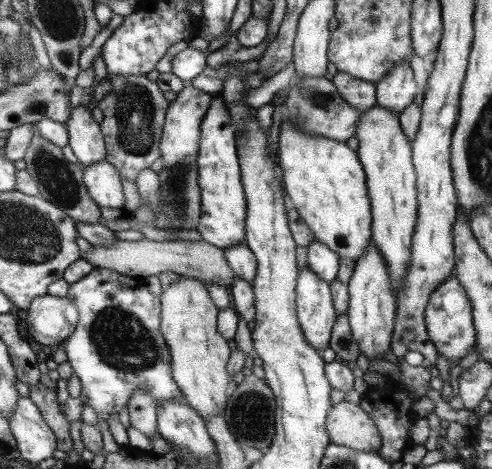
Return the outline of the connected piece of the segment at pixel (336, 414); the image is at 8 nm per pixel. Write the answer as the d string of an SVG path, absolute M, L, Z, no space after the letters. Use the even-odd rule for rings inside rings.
M342 401L332 404L326 425L331 442L338 446L376 453L382 446L375 419L356 403Z

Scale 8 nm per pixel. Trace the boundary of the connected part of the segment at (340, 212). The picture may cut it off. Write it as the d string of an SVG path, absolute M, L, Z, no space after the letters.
M284 117L278 136L277 163L290 205L299 213L300 219L315 238L336 252L339 258L356 262L364 256L374 240L371 233L374 217L367 189L367 175L358 152L350 150L345 142L304 134Z

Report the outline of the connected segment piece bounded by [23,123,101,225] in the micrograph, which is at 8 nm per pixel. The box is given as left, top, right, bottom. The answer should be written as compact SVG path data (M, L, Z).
M36 123L32 126L32 140L23 158L26 162L26 170L38 181L38 192L44 200L52 201L60 209L67 212L67 216L74 221L83 224L99 224L101 219L100 207L98 207L83 181L83 167L69 162L62 153L62 149L52 144L38 132Z

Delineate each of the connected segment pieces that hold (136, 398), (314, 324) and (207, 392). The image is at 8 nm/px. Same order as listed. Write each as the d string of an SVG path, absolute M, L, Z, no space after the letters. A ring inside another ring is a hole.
M134 390L128 400L131 426L147 437L156 434L157 414L156 404L146 390Z
M304 268L299 277L299 323L302 325L304 336L312 348L323 352L331 346L332 328L335 328L334 297L330 285L321 280L310 269Z
M180 277L170 287L163 289L160 300L163 300L163 328L165 341L171 350L172 376L182 391L183 399L194 409L204 422L221 416L226 408L226 390L228 390L228 358L230 346L218 329L220 308L208 293L207 283L195 278Z

